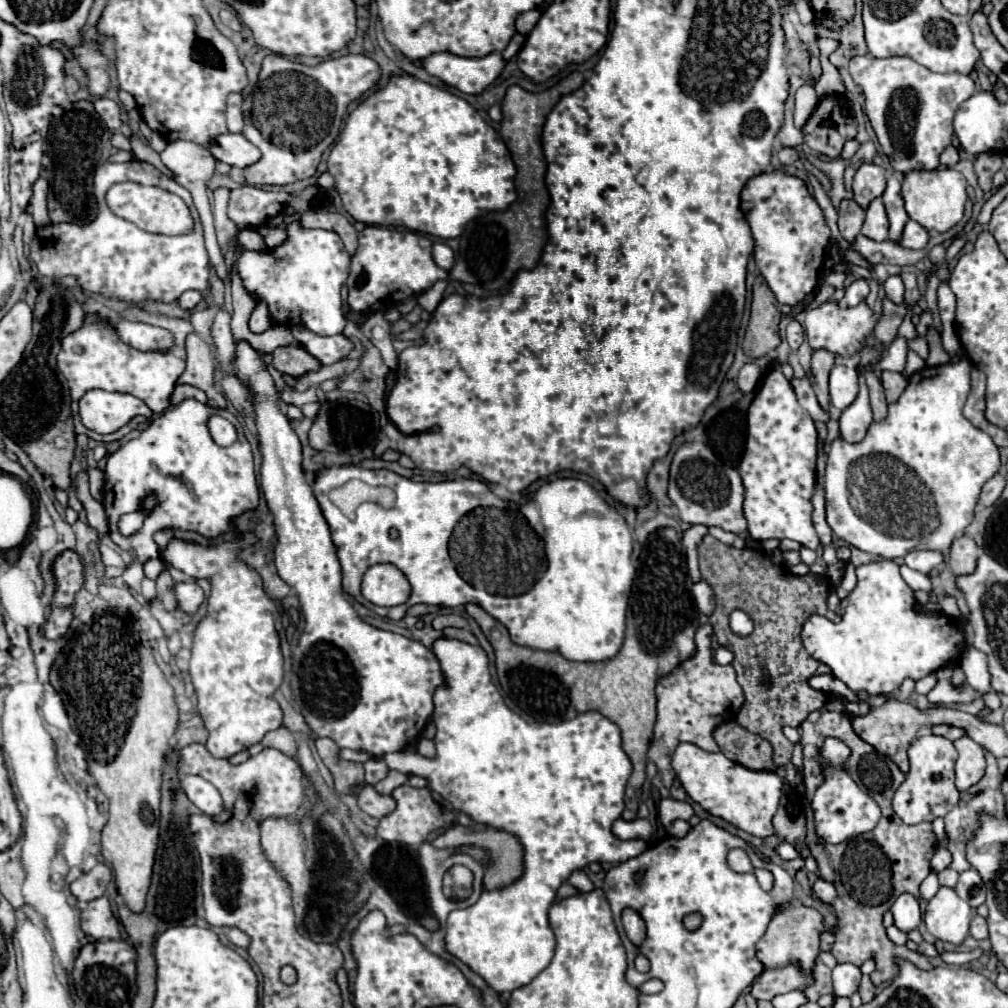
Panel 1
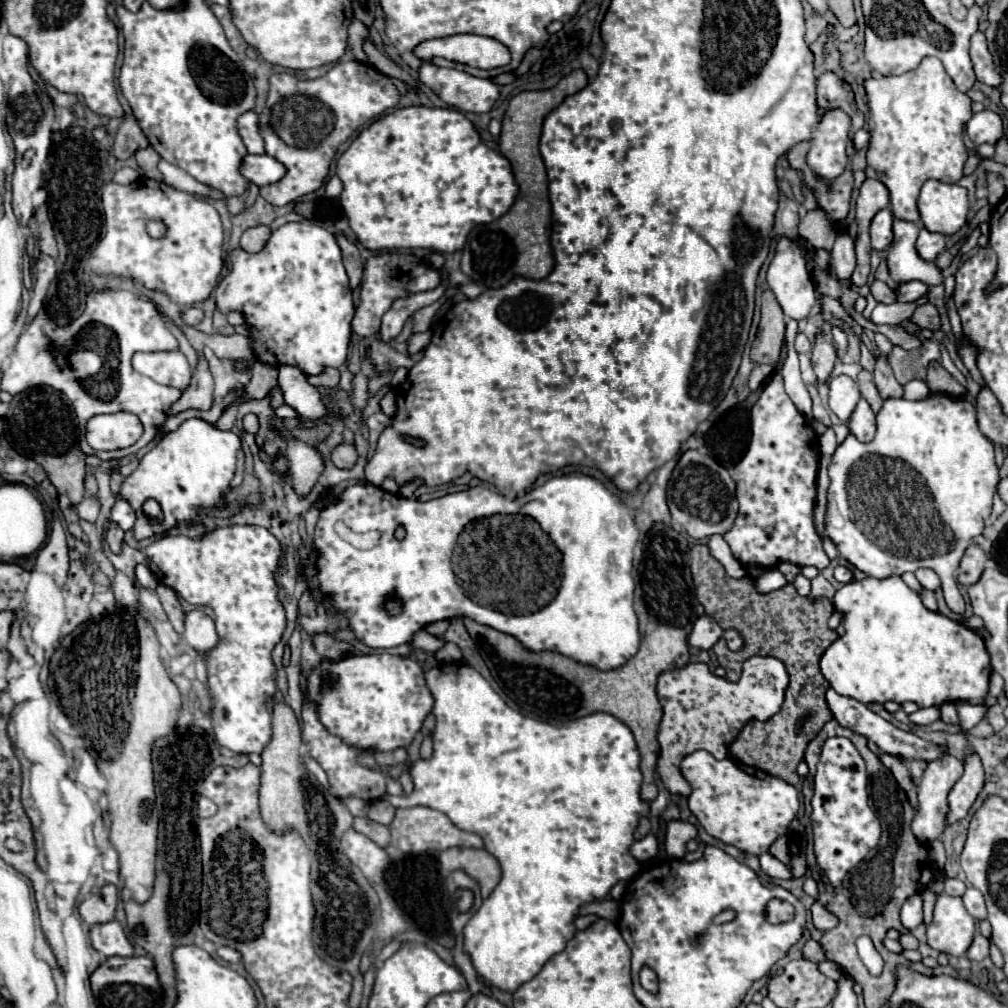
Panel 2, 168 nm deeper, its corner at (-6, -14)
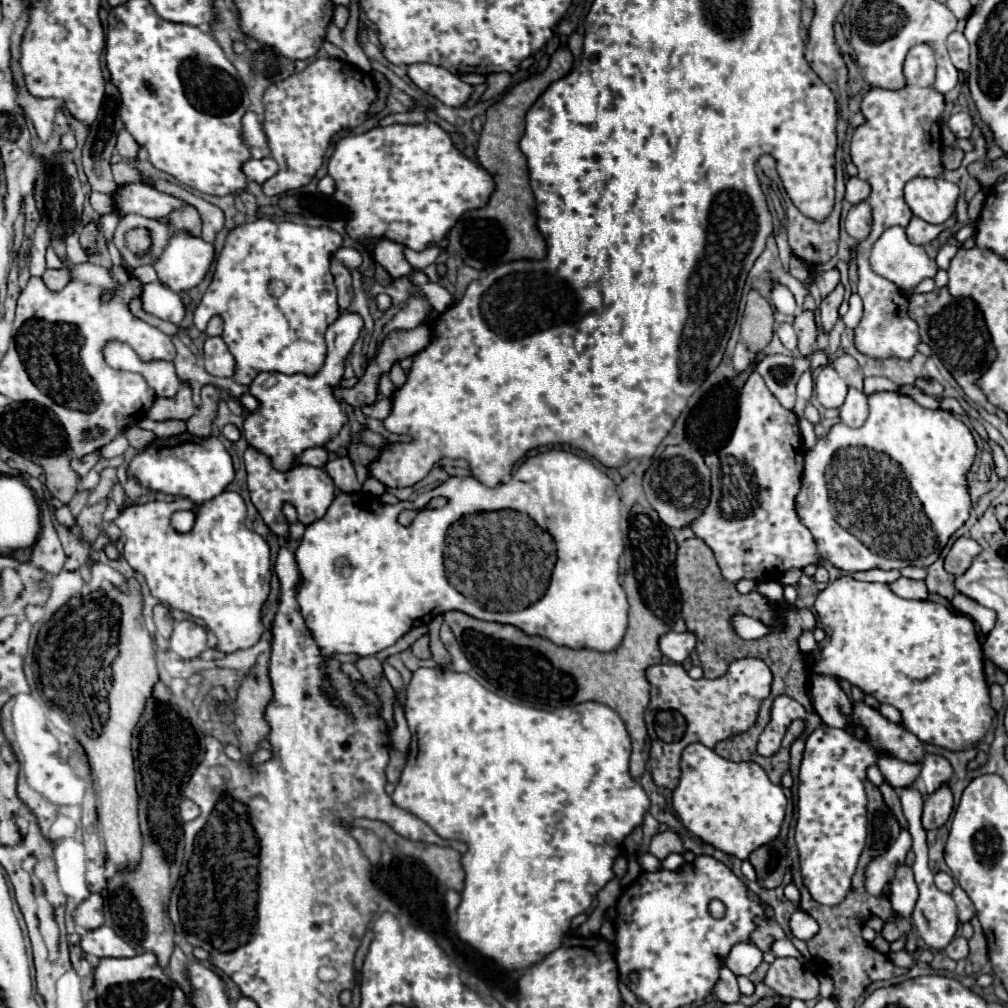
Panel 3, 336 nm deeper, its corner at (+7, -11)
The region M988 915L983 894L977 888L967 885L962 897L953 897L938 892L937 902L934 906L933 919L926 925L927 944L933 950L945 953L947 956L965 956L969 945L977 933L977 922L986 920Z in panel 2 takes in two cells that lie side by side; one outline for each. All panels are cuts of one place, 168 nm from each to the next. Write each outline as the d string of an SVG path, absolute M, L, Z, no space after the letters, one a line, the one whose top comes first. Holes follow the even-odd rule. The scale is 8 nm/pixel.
M967 885L966 892L962 896L963 904L967 912L974 920L986 920L988 912L985 905L983 894L977 888Z
M942 889L938 892L933 919L926 927L927 944L931 949L938 950L940 953L944 952L947 956L965 956L977 933L977 921L967 912L962 897L948 896Z

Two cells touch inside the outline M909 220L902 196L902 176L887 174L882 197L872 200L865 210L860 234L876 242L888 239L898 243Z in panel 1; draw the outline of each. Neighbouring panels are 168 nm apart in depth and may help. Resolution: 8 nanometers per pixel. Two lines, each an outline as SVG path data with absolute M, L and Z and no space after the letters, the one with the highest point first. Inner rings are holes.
M898 173L887 174L882 199L890 225L888 240L898 243L902 238L905 224L910 220L902 196L902 176Z
M877 197L870 202L865 210L865 218L860 234L870 240L882 242L888 239L889 219L882 197Z

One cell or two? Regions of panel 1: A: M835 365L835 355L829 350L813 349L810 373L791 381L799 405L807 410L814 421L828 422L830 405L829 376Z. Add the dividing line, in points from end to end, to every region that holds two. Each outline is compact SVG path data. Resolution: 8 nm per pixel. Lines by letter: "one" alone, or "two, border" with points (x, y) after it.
A: two, border (809, 374), (810, 384), (816, 399), (826, 411)

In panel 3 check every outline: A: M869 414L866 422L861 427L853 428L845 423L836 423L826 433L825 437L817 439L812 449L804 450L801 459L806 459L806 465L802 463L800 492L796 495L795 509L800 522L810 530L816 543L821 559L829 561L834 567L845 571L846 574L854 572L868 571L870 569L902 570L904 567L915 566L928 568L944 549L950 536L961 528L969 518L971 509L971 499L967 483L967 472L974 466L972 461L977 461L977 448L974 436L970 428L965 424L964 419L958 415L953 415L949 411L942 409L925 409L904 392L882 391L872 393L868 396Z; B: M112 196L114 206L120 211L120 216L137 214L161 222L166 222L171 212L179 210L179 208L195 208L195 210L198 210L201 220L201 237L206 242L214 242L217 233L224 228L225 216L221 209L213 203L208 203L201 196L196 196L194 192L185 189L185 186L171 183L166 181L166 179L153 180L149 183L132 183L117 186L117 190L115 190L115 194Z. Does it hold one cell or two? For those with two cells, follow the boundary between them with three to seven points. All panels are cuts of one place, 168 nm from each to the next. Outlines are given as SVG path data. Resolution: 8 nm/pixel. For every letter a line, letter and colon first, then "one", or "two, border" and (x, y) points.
A: one
B: two, border (148, 183), (162, 192), (177, 196), (187, 206)

